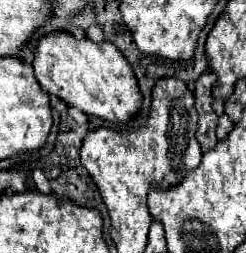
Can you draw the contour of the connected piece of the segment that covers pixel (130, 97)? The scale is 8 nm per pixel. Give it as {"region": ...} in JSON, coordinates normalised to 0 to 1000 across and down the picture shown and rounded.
{"region":[[[272,123],[175,138],[142,178],[134,273],[159,336],[313,423],[337,447],[394,455],[435,478],[516,478],[573,423],[573,360],[524,241],[451,162],[378,170],[362,146],[305,146]]]}

